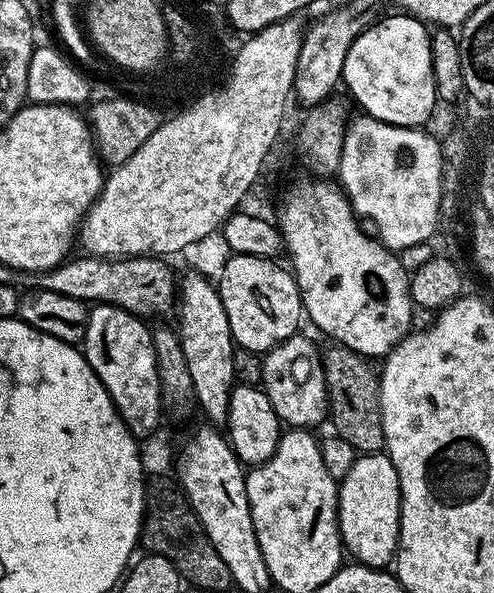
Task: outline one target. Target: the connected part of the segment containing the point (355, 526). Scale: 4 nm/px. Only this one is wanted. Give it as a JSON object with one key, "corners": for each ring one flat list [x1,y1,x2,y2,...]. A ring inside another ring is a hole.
{"corners":[[385,452,362,453,353,466,341,478,339,487,339,531,343,535,344,547,351,552,356,561,368,567,388,567,398,551,399,542,399,479,392,460]]}

